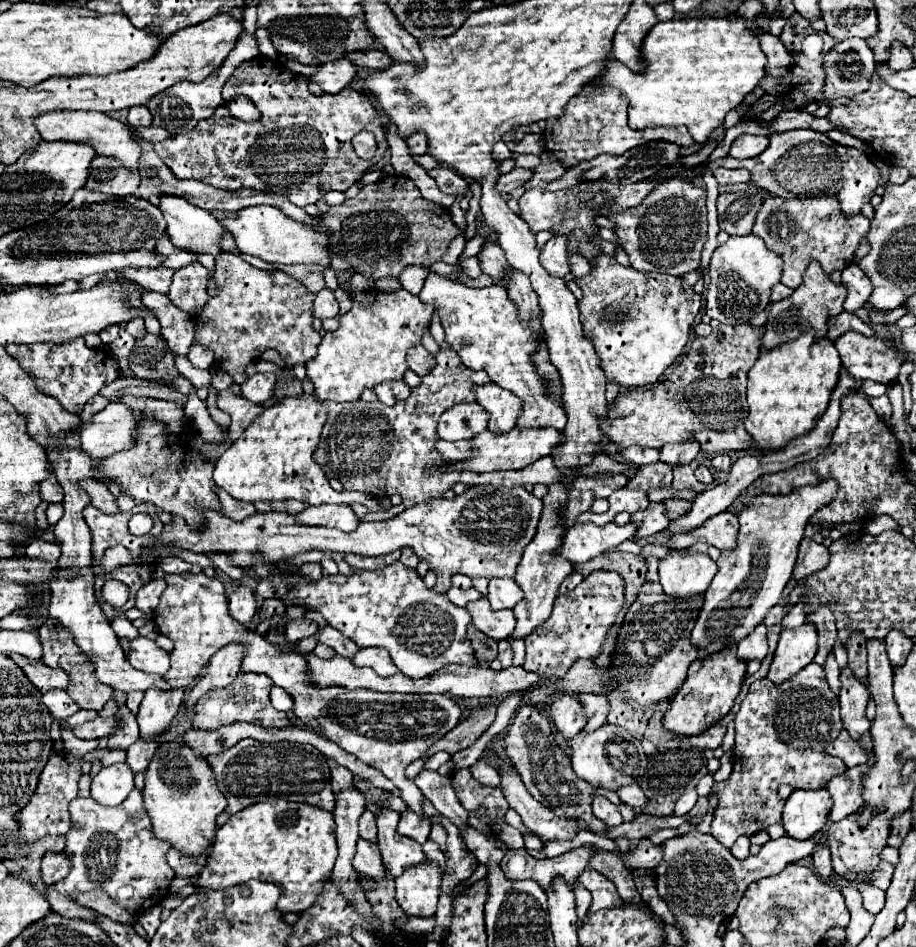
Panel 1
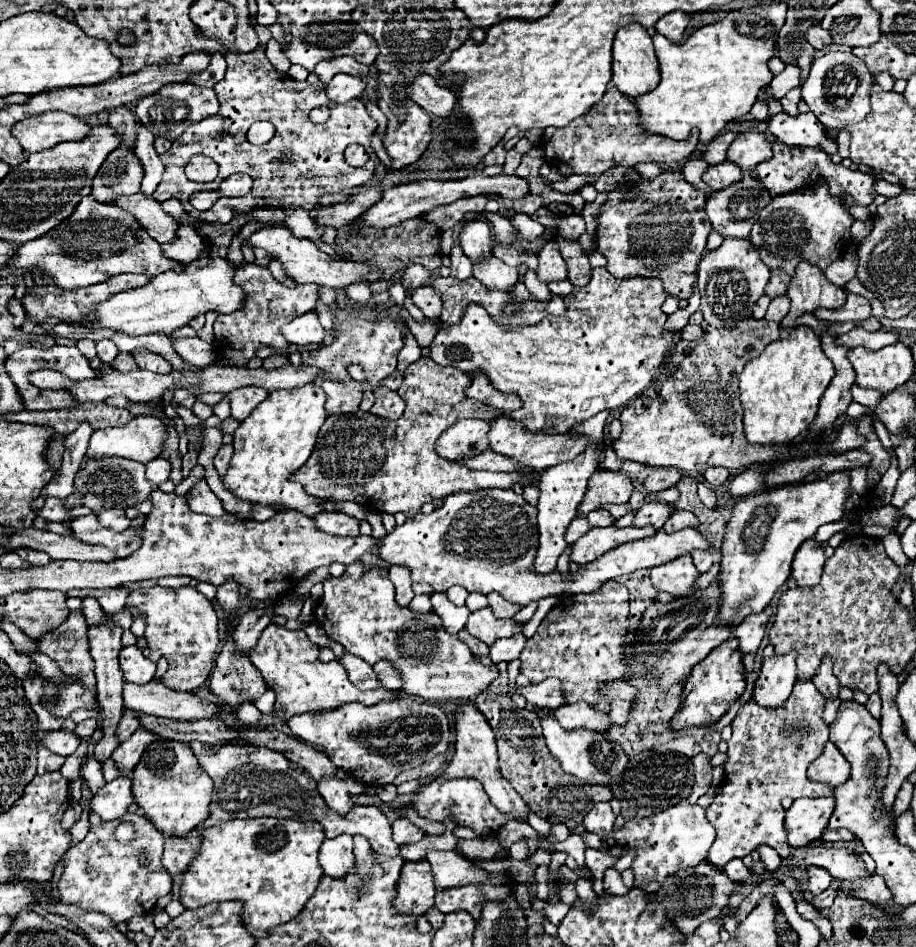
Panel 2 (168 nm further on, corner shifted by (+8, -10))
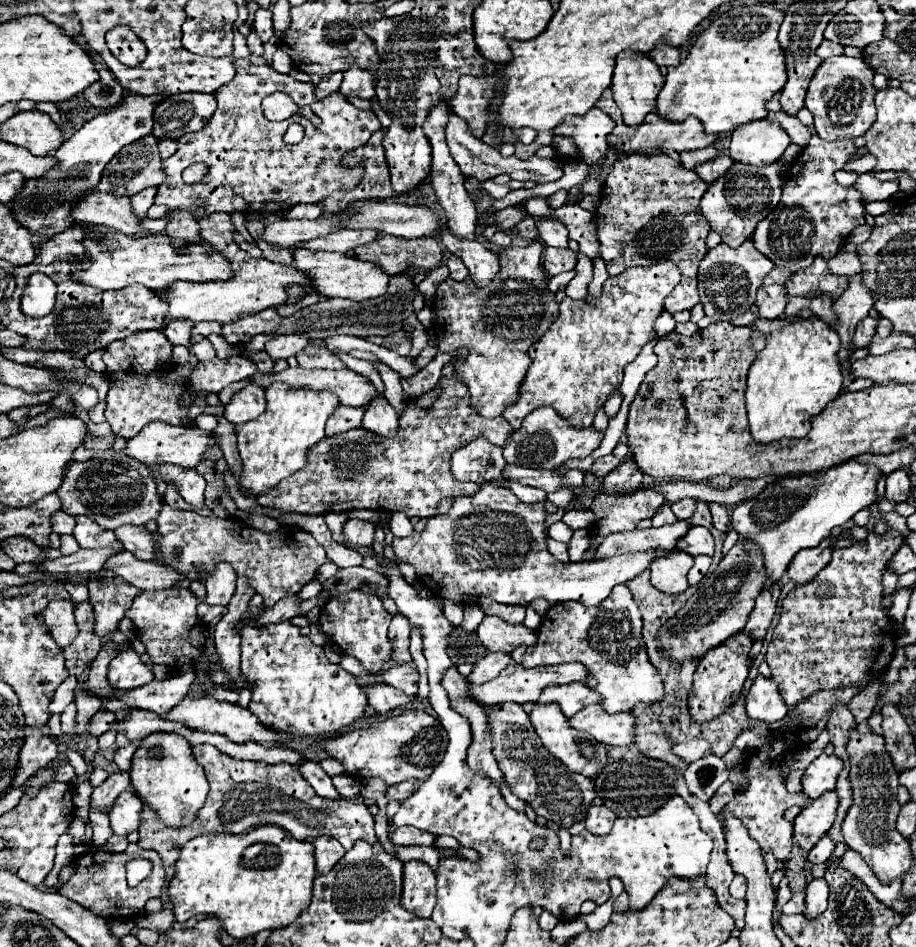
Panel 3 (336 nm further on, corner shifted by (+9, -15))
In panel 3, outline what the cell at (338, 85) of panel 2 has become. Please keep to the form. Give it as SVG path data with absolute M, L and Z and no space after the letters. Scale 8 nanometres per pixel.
M352 66L350 70L344 72L340 94L372 100L376 96L374 86L376 86L376 76L370 70L362 70L358 66Z

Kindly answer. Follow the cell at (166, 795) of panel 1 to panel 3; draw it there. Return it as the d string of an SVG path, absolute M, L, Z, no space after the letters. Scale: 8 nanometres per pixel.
M156 732L146 736L140 742L138 750L134 752L130 780L138 796L158 812L162 824L166 826L190 824L190 820L194 820L194 816L198 814L198 808L202 808L208 794L206 776L202 768L194 764L192 748L188 740L180 734Z

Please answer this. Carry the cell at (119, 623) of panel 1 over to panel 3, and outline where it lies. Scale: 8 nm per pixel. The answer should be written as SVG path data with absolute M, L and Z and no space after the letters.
M64 582L64 588L70 592L72 602L86 602L88 600L88 586L86 586L86 582L80 582L80 584Z

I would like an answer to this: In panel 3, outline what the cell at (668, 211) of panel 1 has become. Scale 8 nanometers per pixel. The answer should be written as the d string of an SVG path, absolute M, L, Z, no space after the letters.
M636 152L628 154L614 162L604 190L602 202L596 210L596 228L600 240L600 258L606 262L606 270L610 276L618 276L632 266L650 266L660 260L674 260L682 270L682 280L671 294L664 300L664 310L674 314L680 310L690 310L694 304L700 302L696 290L696 272L700 260L706 256L706 236L710 232L708 220L698 214L700 212L700 198L706 192L706 182L694 172L684 168L678 160L662 154L662 152Z

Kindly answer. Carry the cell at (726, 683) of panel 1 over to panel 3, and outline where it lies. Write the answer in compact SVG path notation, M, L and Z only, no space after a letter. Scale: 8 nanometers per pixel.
M738 632L724 640L720 646L708 650L698 664L698 670L694 672L694 684L690 688L690 716L694 716L694 722L710 722L718 714L722 714L734 700L740 696L740 690L748 678L748 654L752 648L752 638L746 632Z

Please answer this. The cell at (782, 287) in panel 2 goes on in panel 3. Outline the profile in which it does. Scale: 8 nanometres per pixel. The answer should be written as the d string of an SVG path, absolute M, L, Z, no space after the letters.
M774 268L762 280L756 296L758 318L778 318L786 308L786 280L788 272L782 268Z

